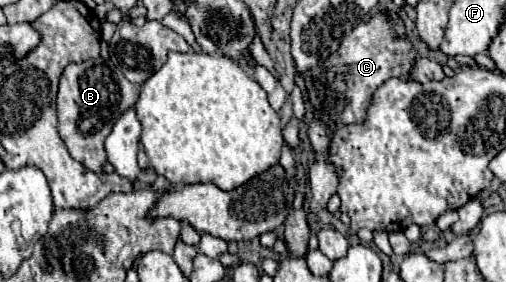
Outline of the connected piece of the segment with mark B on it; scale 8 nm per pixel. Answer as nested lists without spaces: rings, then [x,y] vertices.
[[[102,58],[66,66],[60,78],[56,106],[58,106],[58,122],[60,122],[58,132],[70,156],[82,162],[86,168],[94,172],[102,172],[102,164],[106,162],[104,140],[110,134],[114,122],[122,116],[122,110],[134,106],[138,94],[140,90],[136,88],[136,84],[128,82],[118,68],[108,66]]]

